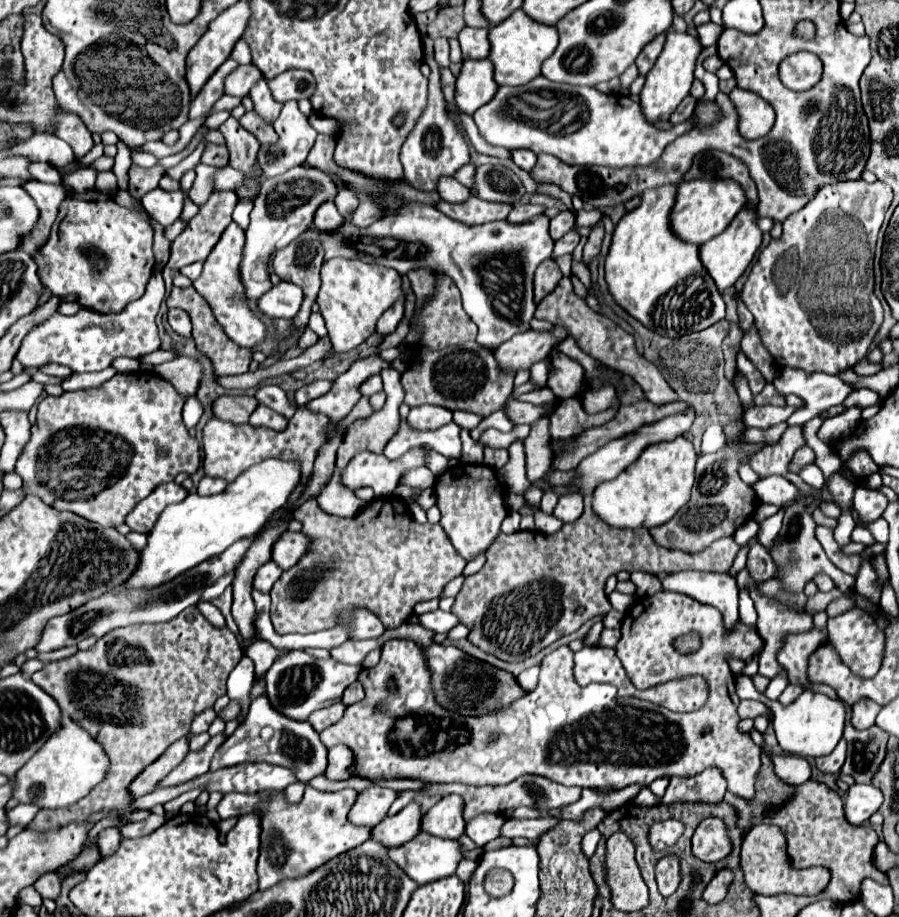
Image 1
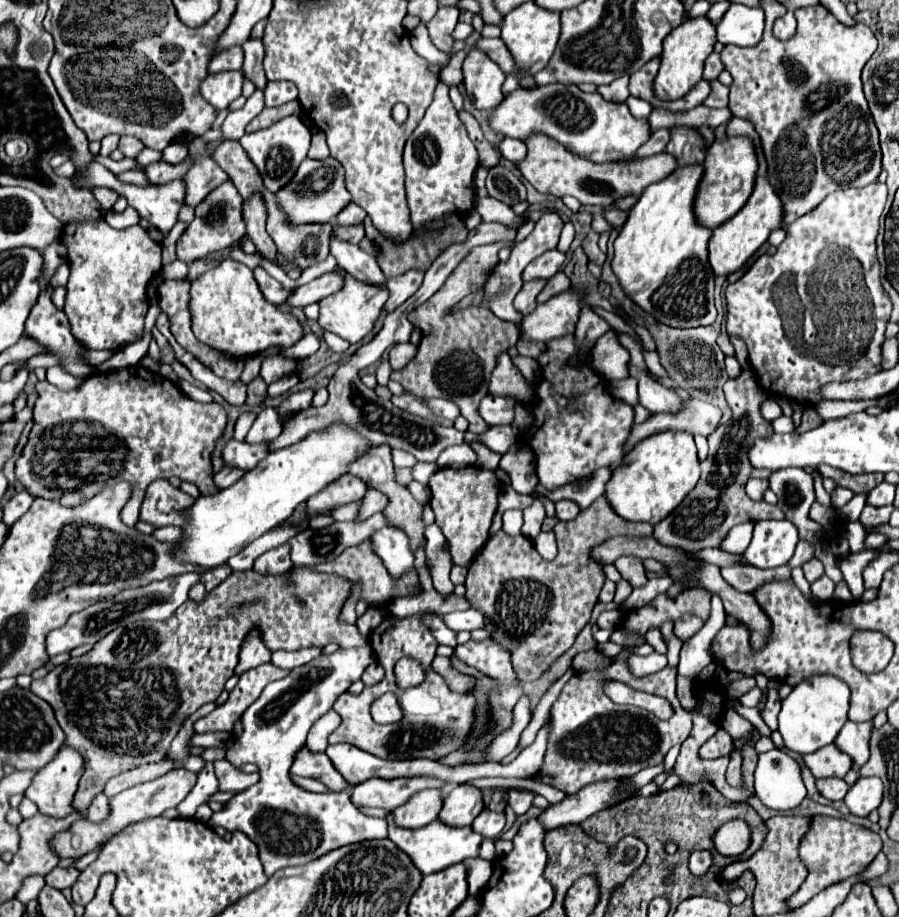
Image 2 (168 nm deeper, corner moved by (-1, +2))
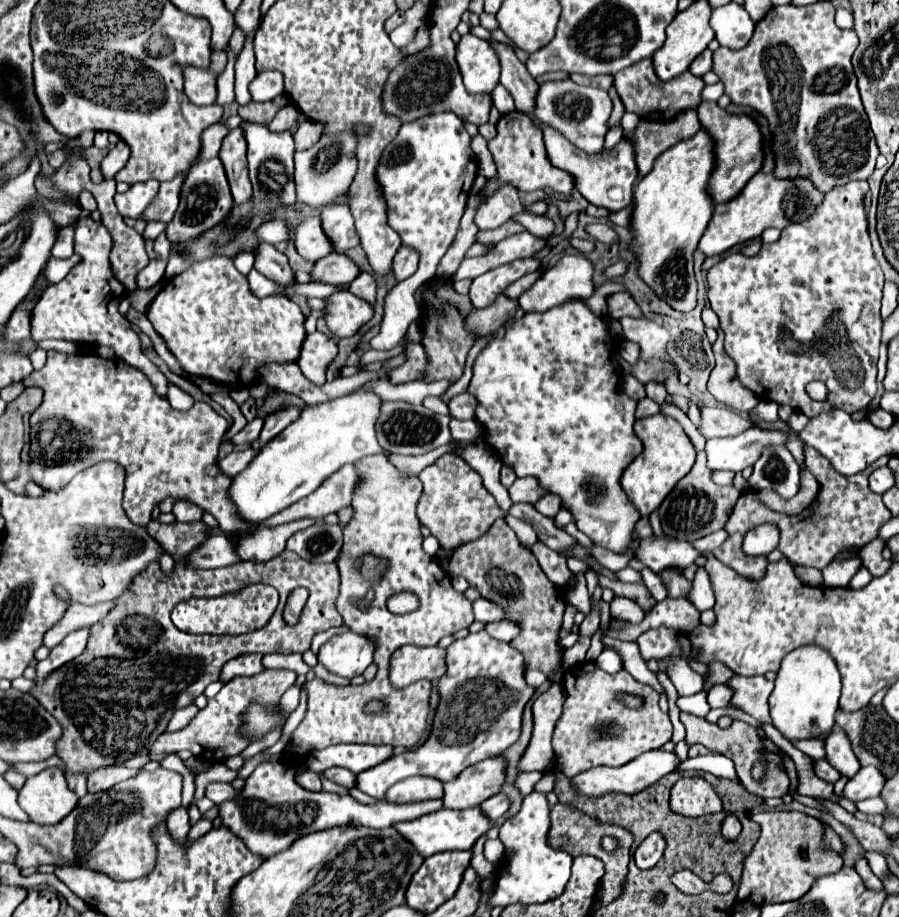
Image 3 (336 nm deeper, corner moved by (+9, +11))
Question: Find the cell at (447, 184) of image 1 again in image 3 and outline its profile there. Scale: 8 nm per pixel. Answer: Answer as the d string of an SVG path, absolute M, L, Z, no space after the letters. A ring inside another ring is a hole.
M520 212L520 214L516 214L516 216L512 216L512 220L514 222L518 222L518 224L522 224L526 230L530 230L532 234L540 234L540 238L550 238L552 236L552 232L554 232L554 224L552 224L552 220L548 220L548 218L544 218L544 216L534 216L534 214L530 214L530 212Z

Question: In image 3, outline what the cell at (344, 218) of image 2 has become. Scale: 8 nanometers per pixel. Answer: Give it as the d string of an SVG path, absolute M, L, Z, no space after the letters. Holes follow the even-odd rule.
M332 202L322 210L324 232L332 236L332 244L336 252L354 248L360 244L358 232L354 228L354 218L346 202Z

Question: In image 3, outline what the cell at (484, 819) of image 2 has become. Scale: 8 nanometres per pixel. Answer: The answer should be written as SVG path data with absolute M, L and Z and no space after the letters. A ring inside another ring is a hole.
M496 794L496 796L488 798L488 800L484 800L478 808L480 808L480 810L494 822L496 818L500 818L500 816L508 810L508 806L510 806L508 798L506 798L504 794Z

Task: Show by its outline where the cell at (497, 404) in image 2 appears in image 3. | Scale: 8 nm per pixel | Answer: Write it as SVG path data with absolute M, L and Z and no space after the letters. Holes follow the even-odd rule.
M464 392L460 396L454 396L448 402L448 406L450 406L450 412L452 412L454 418L458 418L458 420L474 420L478 400L474 396L470 396L470 392Z

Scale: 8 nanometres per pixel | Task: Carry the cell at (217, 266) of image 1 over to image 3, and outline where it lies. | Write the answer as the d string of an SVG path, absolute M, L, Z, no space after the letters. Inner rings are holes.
M218 254L196 262L186 272L174 276L172 280L166 280L162 292L158 292L146 316L156 328L156 332L166 340L168 350L180 360L188 374L218 380L220 384L228 384L234 390L254 386L258 368L262 368L268 362L298 360L300 346L306 338L304 314L290 298L254 296L248 288L246 276L236 270L234 260L230 256Z

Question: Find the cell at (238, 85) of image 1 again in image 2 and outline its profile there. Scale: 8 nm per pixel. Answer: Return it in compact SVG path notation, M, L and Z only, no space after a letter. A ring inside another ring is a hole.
M222 71L206 75L200 83L202 97L216 109L228 109L228 105L242 93L242 73L240 71Z

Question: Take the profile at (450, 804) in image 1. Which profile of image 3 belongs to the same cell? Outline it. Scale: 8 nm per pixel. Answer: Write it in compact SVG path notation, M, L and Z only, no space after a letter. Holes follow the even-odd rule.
M496 756L468 766L454 780L444 784L444 808L464 810L482 804L500 792L506 760Z

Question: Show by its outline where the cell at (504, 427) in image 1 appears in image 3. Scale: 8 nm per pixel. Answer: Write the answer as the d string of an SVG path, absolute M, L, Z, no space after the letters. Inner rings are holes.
M452 418L450 420L450 432L452 432L454 442L480 442L486 436L486 430L476 420Z

